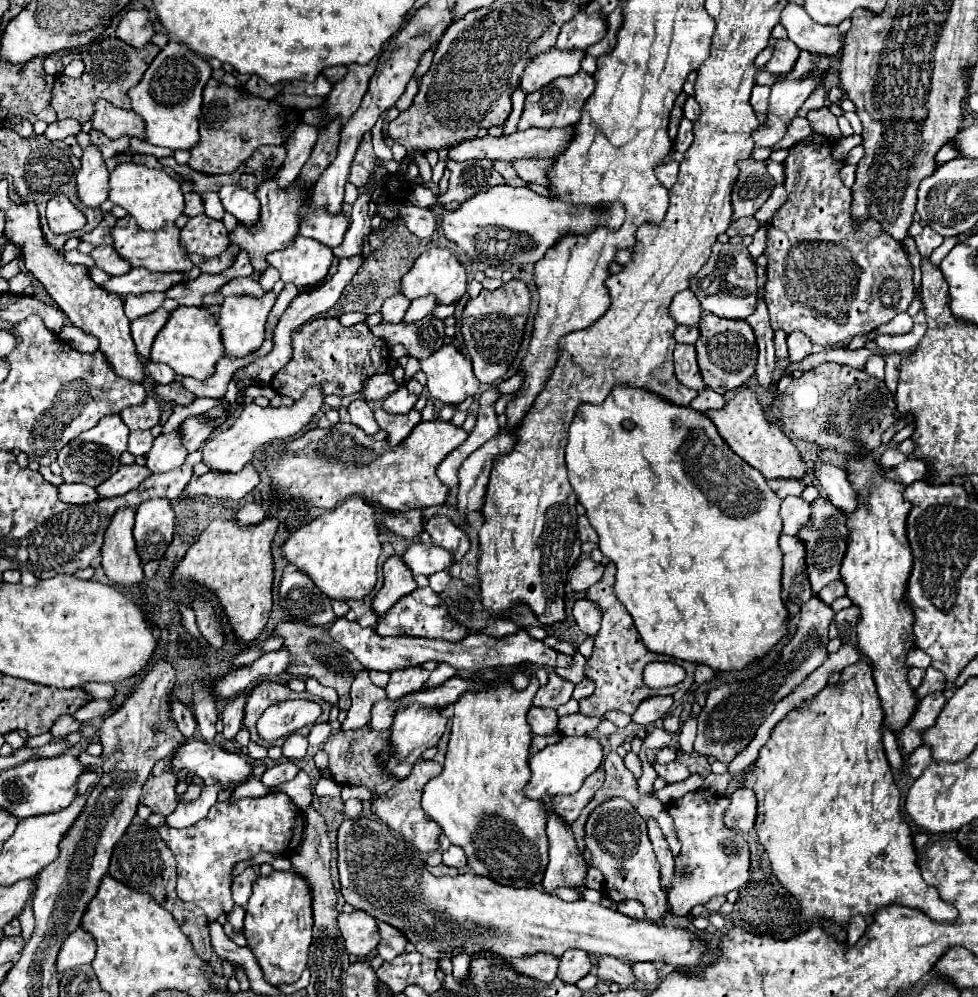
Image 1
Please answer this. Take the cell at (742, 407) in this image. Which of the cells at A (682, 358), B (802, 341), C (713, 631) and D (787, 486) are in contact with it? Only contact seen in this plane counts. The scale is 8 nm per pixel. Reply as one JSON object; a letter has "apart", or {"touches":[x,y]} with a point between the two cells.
{"A":"apart","B":"apart","C":{"touches":[732,449]},"D":{"touches":[786,478]}}

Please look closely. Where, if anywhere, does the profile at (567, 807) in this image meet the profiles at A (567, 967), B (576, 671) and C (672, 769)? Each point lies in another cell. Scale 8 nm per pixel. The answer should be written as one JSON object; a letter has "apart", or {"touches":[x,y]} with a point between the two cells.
{"A":"apart","B":"apart","C":"apart"}

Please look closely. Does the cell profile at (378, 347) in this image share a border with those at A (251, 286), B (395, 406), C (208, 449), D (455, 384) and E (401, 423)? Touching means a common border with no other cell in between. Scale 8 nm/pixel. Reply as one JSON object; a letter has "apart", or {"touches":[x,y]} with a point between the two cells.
{"A":"apart","B":"apart","C":{"touches":[312,386]},"D":"apart","E":"apart"}

